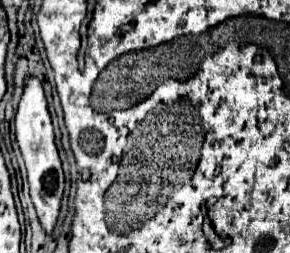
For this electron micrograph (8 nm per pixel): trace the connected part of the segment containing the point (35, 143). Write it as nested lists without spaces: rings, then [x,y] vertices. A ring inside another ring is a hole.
[[[26,76],[24,82],[24,94],[20,98],[20,104],[16,108],[16,142],[22,152],[26,170],[28,170],[28,184],[30,184],[30,196],[36,206],[38,218],[48,234],[52,234],[56,226],[56,218],[60,212],[60,200],[64,192],[64,174],[62,174],[62,164],[60,156],[54,144],[54,130],[52,130],[52,120],[48,114],[46,106],[46,96],[42,90],[42,82],[36,76]]]

